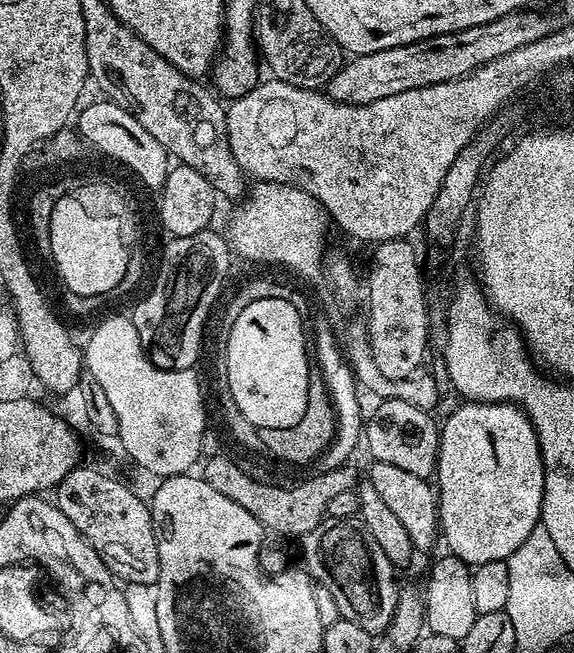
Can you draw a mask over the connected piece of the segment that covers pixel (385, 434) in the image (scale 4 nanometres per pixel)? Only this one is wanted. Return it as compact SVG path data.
M399 398L390 399L393 400L382 401L363 425L362 440L366 446L368 443L369 457L431 481L436 475L436 463L440 453L440 424L431 411L419 409L418 406Z

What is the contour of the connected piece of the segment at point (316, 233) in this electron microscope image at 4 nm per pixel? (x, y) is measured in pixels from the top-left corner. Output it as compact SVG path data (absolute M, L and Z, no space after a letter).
M257 180L237 204L240 205L233 210L232 221L228 224L228 232L226 231L226 239L235 255L237 252L248 260L261 260L264 264L285 264L286 267L293 268L304 276L316 276L319 272L321 275L322 265L325 263L324 239L328 236L330 219L323 205L306 190L296 188L294 185Z

